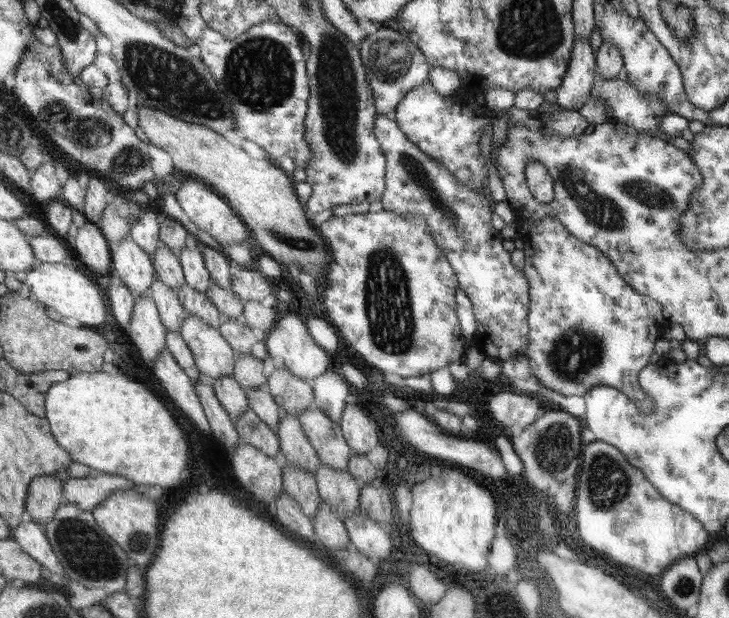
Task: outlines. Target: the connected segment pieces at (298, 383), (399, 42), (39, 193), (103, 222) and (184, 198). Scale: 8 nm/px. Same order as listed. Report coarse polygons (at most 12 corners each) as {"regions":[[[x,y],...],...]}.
{"regions":[[[288,368],[274,370],[265,382],[287,414],[310,409],[310,382]],[[390,28],[358,46],[378,114],[429,78],[418,46]],[[47,159],[29,170],[28,189],[38,202],[62,201],[62,185]],[[115,195],[96,223],[107,242],[120,242],[141,213],[140,203]],[[184,178],[175,196],[192,224],[224,246],[247,224],[203,181]]]}

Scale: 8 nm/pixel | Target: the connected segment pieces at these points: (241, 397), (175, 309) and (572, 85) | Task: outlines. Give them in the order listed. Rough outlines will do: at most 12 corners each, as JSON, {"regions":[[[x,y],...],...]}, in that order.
{"regions":[[[232,375],[215,379],[220,404],[233,420],[249,408],[247,391]],[[161,280],[151,284],[150,295],[162,324],[179,332],[188,311],[176,289]],[[588,39],[575,41],[556,105],[580,111],[594,84]]]}

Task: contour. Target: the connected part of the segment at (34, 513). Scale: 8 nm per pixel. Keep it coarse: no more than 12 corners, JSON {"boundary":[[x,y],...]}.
{"boundary":[[38,476],[29,486],[27,518],[51,522],[64,503],[64,480]]}

